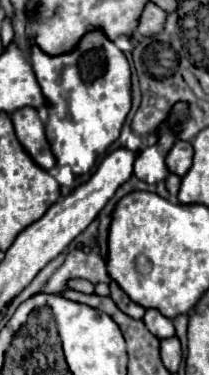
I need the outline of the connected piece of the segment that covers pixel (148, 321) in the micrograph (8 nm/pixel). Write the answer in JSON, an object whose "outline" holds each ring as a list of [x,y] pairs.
{"outline":[[[147,309],[147,311],[145,311],[145,317],[143,317],[143,323],[145,323],[145,327],[147,327],[155,337],[159,337],[159,339],[175,335],[175,327],[173,327],[171,319],[163,317],[157,309]]]}

